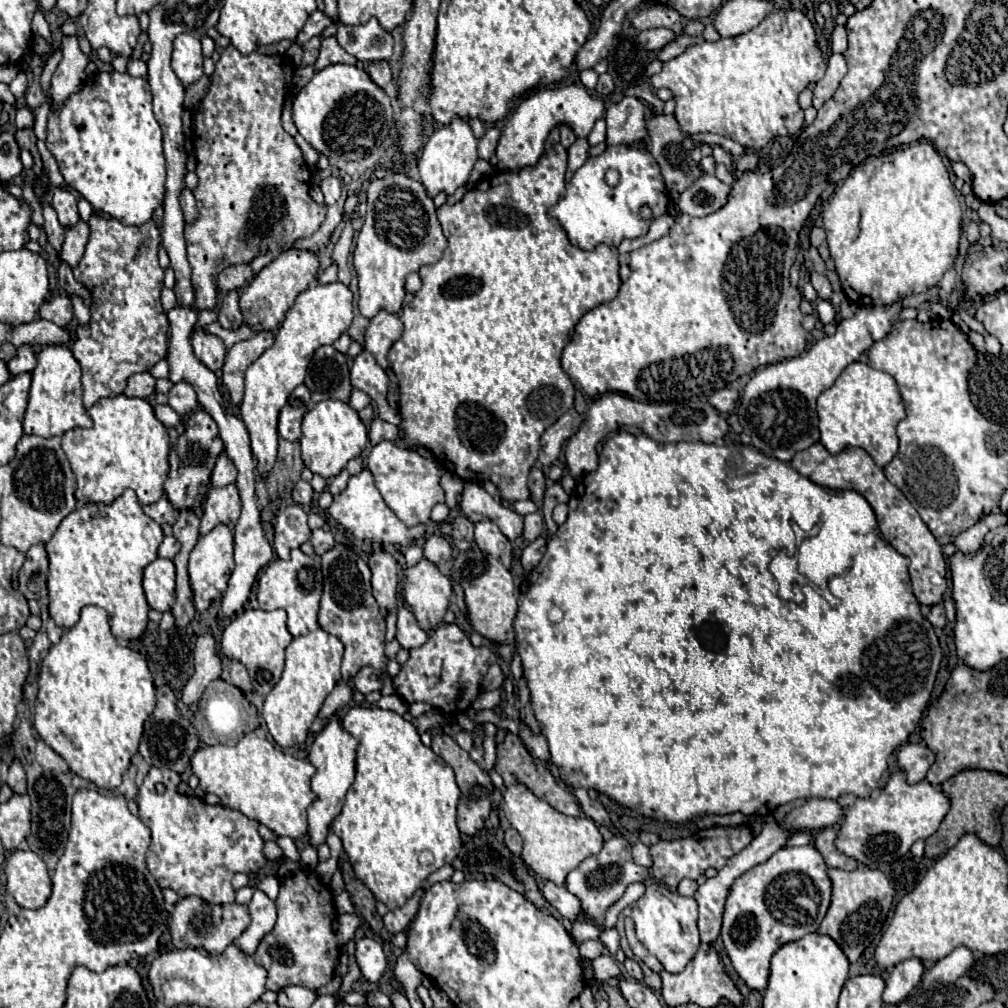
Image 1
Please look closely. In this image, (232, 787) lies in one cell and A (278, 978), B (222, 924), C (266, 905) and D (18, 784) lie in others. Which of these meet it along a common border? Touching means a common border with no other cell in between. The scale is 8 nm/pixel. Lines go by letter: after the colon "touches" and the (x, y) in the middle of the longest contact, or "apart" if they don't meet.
A: apart
B: apart
C: apart
D: apart

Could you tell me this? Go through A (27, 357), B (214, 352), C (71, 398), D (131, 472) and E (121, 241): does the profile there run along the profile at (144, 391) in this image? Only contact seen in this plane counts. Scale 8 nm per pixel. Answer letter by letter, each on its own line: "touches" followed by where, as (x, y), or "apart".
A: apart
B: apart
C: apart
D: touches (135, 397)
E: touches (131, 375)

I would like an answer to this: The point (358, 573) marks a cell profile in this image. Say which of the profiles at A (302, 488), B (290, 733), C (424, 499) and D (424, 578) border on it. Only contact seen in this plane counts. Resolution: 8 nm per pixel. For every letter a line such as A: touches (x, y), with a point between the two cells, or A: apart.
A: apart
B: touches (341, 643)
C: apart
D: apart

